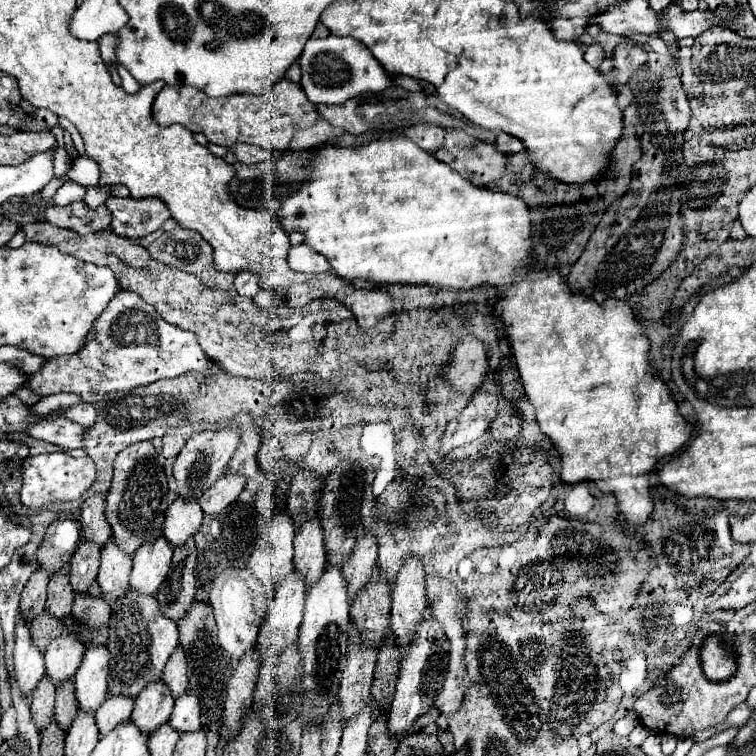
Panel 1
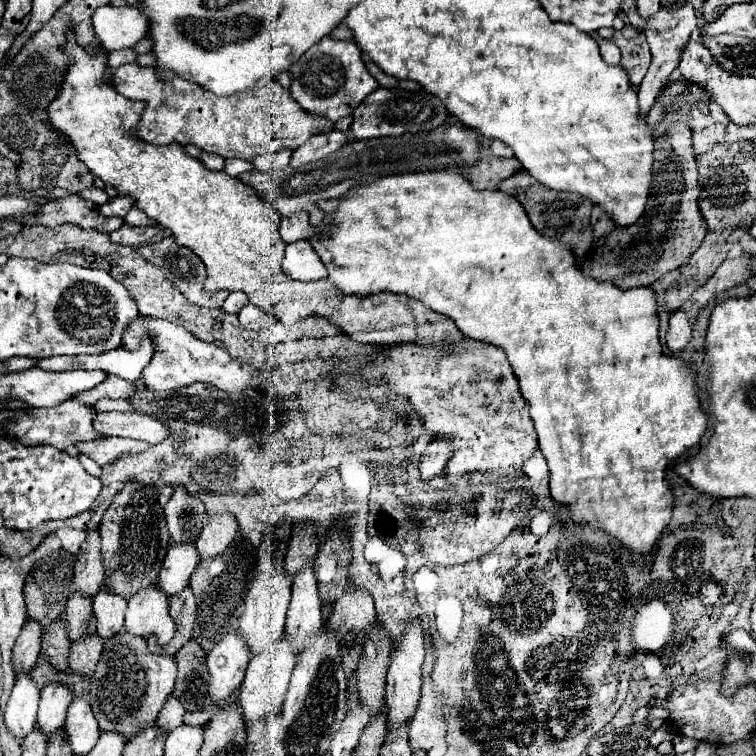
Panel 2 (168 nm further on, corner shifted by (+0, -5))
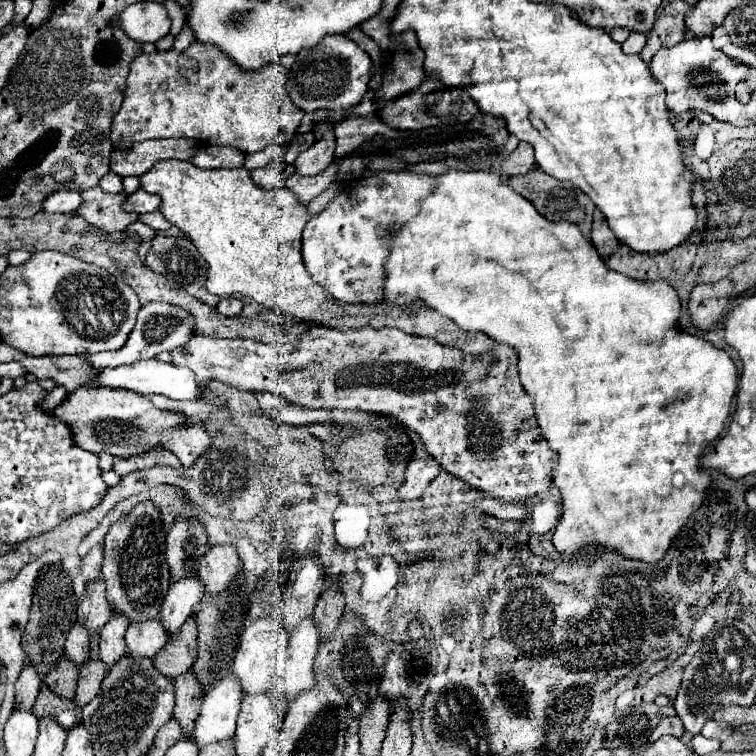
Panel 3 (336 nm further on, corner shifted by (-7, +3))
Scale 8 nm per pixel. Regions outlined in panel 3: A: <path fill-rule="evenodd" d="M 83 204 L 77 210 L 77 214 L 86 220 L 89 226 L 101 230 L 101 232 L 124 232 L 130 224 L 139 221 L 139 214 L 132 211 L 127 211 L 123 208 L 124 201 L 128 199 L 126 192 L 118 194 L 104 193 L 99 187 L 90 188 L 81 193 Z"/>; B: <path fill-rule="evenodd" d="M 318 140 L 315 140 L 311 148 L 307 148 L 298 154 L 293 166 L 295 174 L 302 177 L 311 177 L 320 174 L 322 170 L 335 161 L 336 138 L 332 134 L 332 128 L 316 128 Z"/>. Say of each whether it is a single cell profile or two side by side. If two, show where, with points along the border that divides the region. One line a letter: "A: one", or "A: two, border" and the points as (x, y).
A: one
B: one

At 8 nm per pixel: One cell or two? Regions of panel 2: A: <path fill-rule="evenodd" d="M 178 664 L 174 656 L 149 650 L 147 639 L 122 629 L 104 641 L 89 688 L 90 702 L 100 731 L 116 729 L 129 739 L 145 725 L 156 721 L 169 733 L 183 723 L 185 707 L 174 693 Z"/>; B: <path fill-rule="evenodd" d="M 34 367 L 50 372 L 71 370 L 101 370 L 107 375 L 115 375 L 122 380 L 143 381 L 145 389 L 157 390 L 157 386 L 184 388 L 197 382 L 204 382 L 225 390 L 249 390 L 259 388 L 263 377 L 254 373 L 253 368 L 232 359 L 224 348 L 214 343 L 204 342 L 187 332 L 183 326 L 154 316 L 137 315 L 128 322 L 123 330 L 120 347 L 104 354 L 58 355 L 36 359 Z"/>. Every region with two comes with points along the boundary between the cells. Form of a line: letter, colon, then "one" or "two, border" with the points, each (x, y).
A: two, border (173, 693), (164, 701), (156, 716), (156, 720)
B: two, border (119, 347), (133, 350), (146, 336), (151, 340), (153, 352), (142, 369), (140, 378)

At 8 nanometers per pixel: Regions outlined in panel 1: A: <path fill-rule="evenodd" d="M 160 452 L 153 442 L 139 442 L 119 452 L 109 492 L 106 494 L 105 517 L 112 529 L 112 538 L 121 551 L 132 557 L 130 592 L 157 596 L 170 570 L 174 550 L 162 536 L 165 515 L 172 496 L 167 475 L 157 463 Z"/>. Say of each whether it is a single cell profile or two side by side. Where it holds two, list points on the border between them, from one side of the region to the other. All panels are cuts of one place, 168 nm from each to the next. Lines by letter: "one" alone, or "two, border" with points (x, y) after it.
A: two, border (161, 536), (152, 542), (144, 543), (134, 553), (133, 557)

